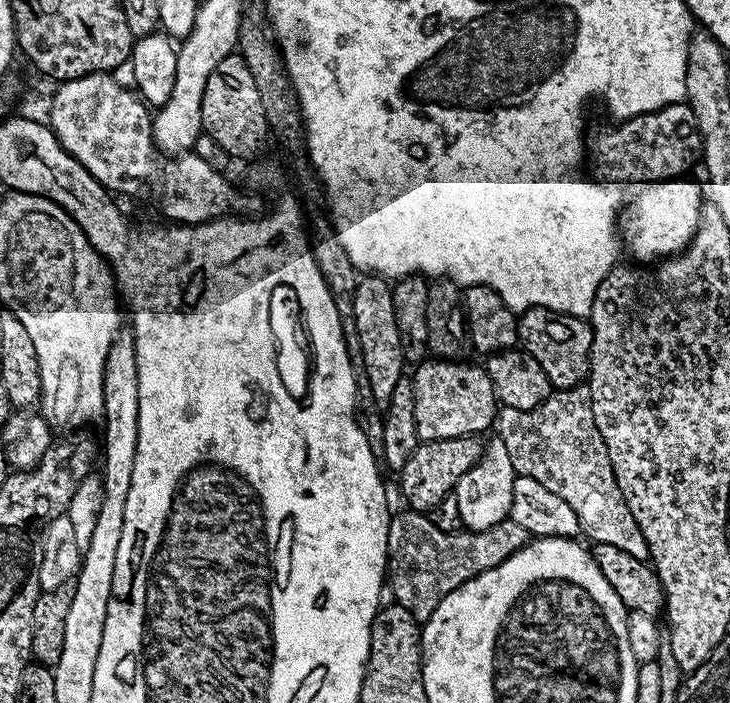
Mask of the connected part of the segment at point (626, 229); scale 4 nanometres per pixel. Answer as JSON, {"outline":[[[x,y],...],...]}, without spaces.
{"outline":[[[677,178],[674,180],[658,180],[655,181],[647,186],[641,187],[639,191],[640,193],[637,194],[636,197],[633,198],[632,201],[625,203],[623,205],[622,211],[618,217],[618,236],[619,239],[622,241],[623,247],[624,244],[626,247],[628,247],[628,252],[630,255],[633,256],[631,259],[636,262],[644,262],[640,260],[652,260],[651,262],[659,261],[661,258],[667,258],[670,256],[677,255],[684,251],[685,248],[687,248],[688,243],[694,238],[694,234],[698,230],[698,226],[700,225],[700,214],[704,210],[704,206],[706,203],[706,196],[705,193],[702,191],[700,193],[700,188],[698,185],[695,184],[694,181],[688,180],[692,178]]]}

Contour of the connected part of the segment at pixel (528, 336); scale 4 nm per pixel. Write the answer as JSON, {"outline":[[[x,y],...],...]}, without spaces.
{"outline":[[[528,308],[516,321],[518,344],[542,366],[553,389],[585,383],[592,358],[592,325],[583,316],[566,316],[548,308]]]}

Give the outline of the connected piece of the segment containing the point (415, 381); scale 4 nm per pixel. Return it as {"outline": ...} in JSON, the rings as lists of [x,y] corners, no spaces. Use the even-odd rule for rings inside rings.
{"outline":[[[428,358],[415,365],[416,376],[411,377],[411,382],[414,386],[414,418],[418,422],[421,441],[476,436],[497,423],[498,401],[488,373],[481,365],[479,368],[468,363]]]}

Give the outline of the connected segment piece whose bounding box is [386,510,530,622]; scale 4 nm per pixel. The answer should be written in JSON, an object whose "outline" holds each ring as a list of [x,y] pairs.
{"outline":[[[403,510],[388,521],[388,566],[386,582],[393,588],[395,603],[410,610],[417,622],[434,614],[438,602],[478,574],[506,562],[528,545],[530,534],[518,522],[506,519],[482,532],[443,532],[423,512]]]}

